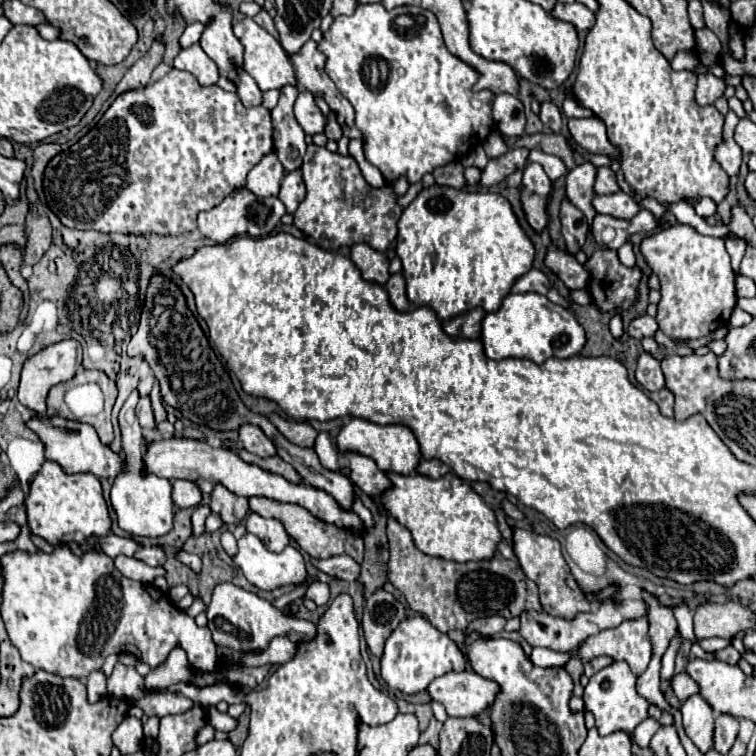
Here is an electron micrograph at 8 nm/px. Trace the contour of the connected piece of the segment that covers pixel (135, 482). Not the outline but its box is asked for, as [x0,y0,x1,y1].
[110,390,174,538]

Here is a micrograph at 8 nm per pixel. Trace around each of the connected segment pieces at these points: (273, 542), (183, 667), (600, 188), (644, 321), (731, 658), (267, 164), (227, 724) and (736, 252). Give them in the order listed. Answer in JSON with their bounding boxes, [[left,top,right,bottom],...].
[[246,512,290,552],[146,648,192,690],[594,166,620,194],[628,316,658,340],[716,646,740,666],[246,152,284,196],[204,706,238,732],[726,240,746,272]]

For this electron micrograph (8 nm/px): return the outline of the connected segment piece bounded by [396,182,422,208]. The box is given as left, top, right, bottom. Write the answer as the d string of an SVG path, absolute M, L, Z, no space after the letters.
M418 182L418 184L412 184L412 186L410 186L410 190L408 190L404 196L396 196L398 204L400 204L402 208L406 208L406 206L408 206L416 196L418 196L418 192L420 192L420 190L422 190L422 184L420 184L420 182Z

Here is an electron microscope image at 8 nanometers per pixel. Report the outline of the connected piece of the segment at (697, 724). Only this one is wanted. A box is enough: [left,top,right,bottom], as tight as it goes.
[680,694,714,752]

